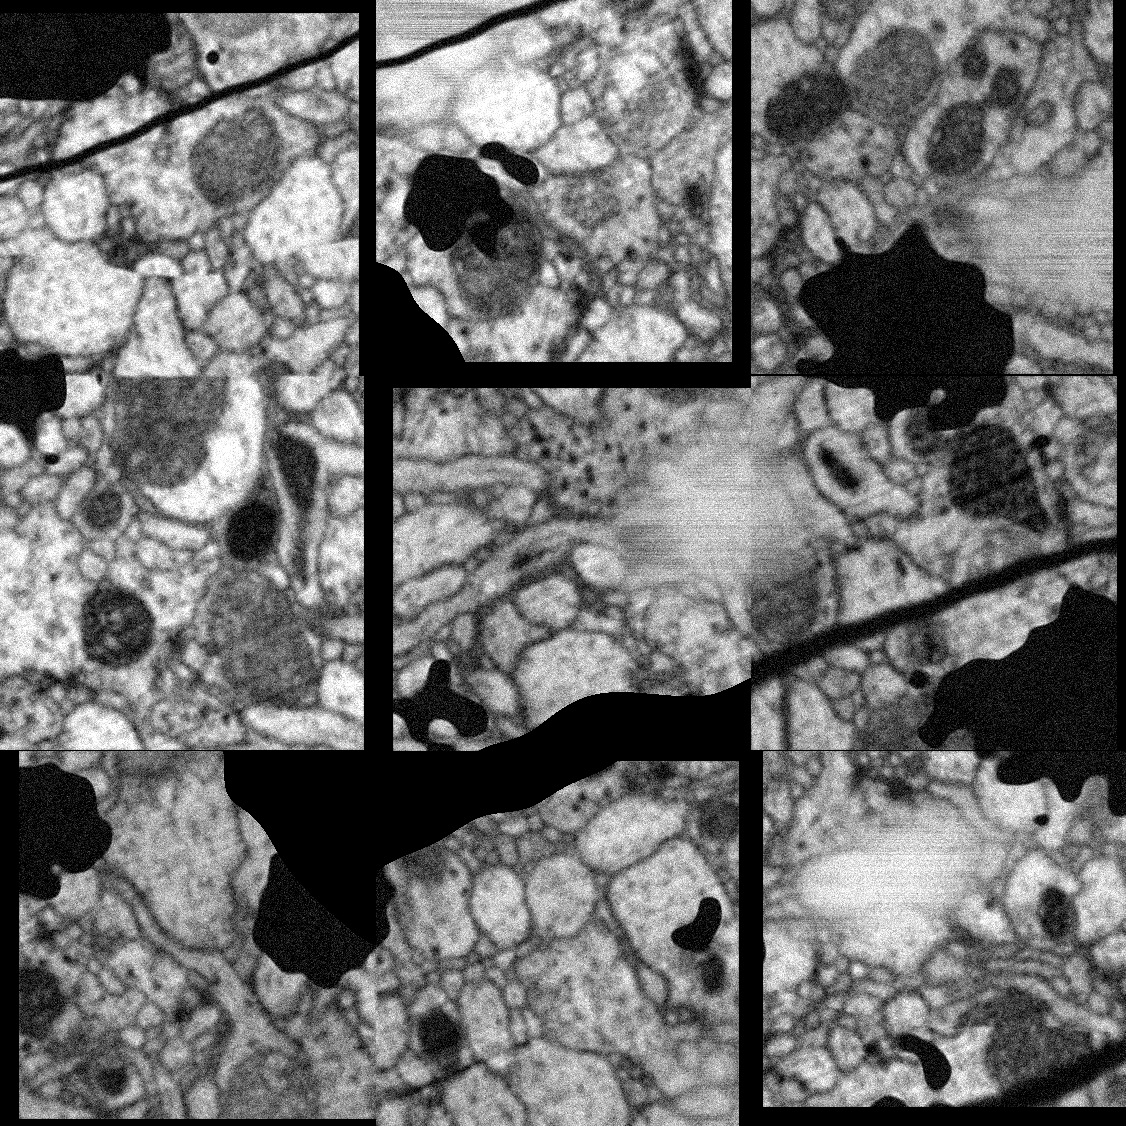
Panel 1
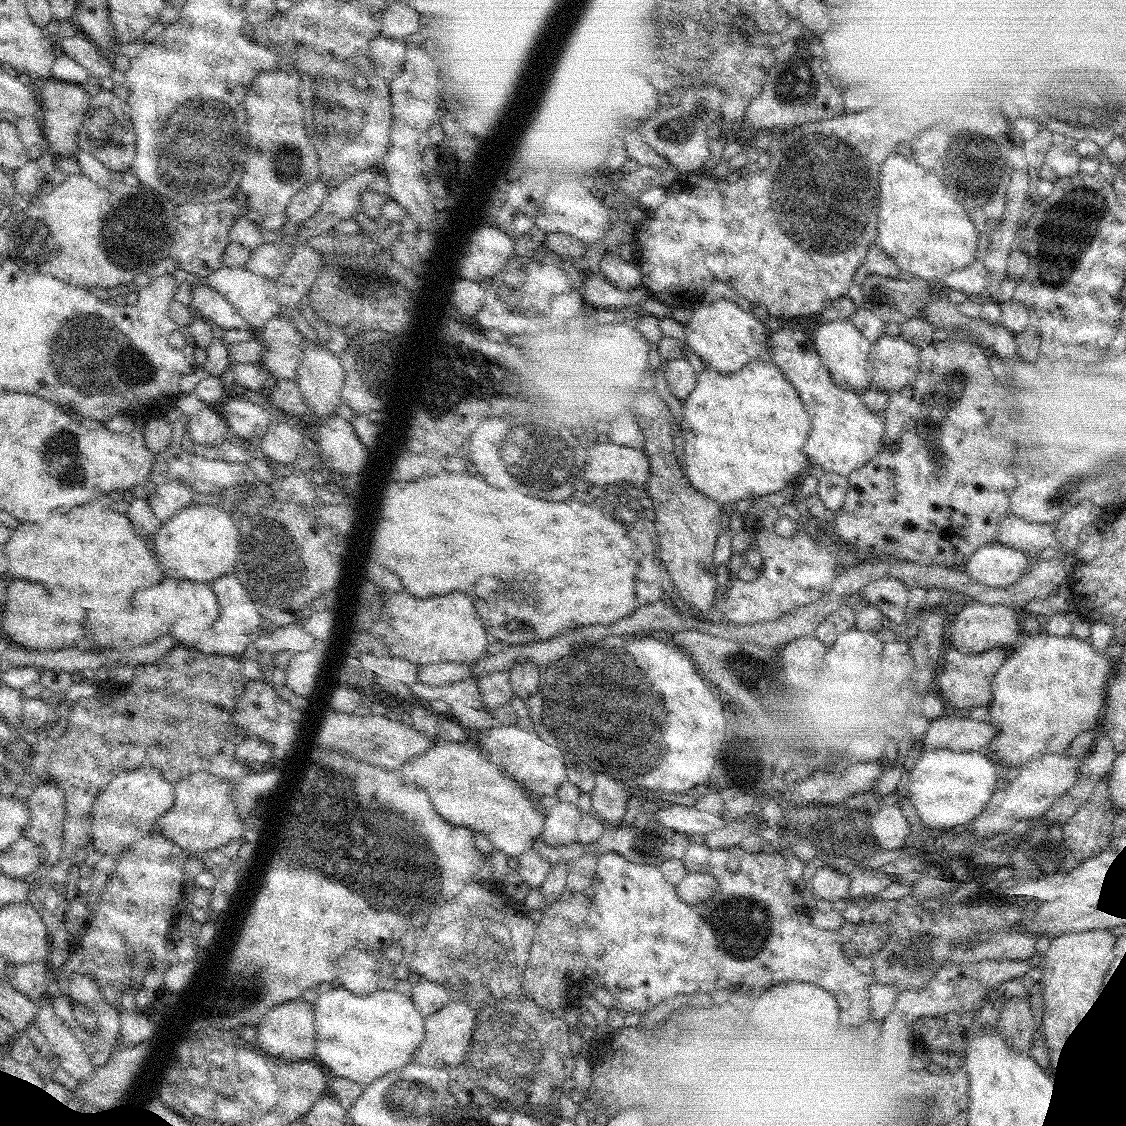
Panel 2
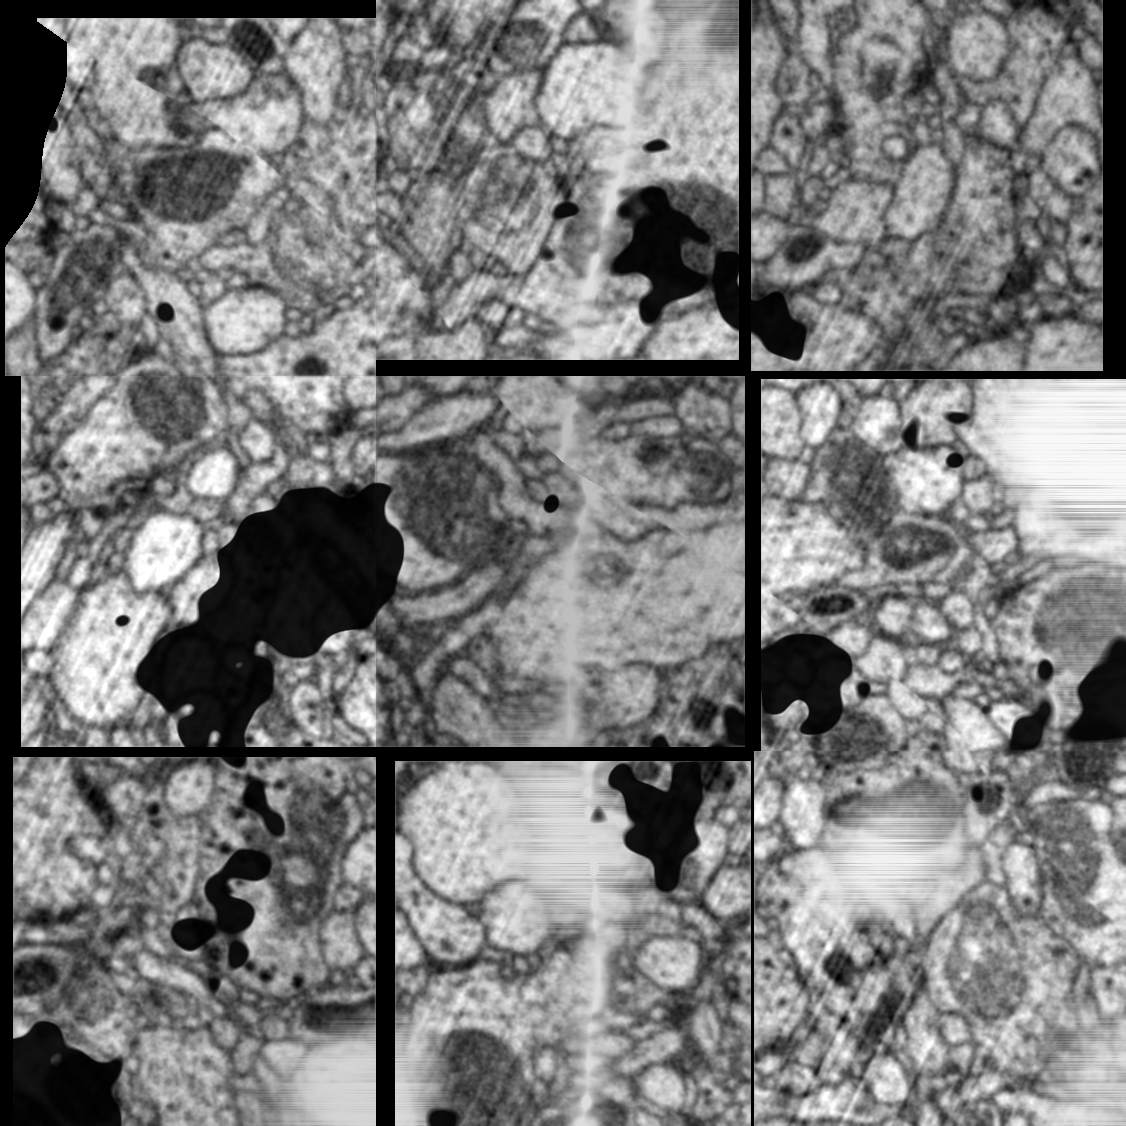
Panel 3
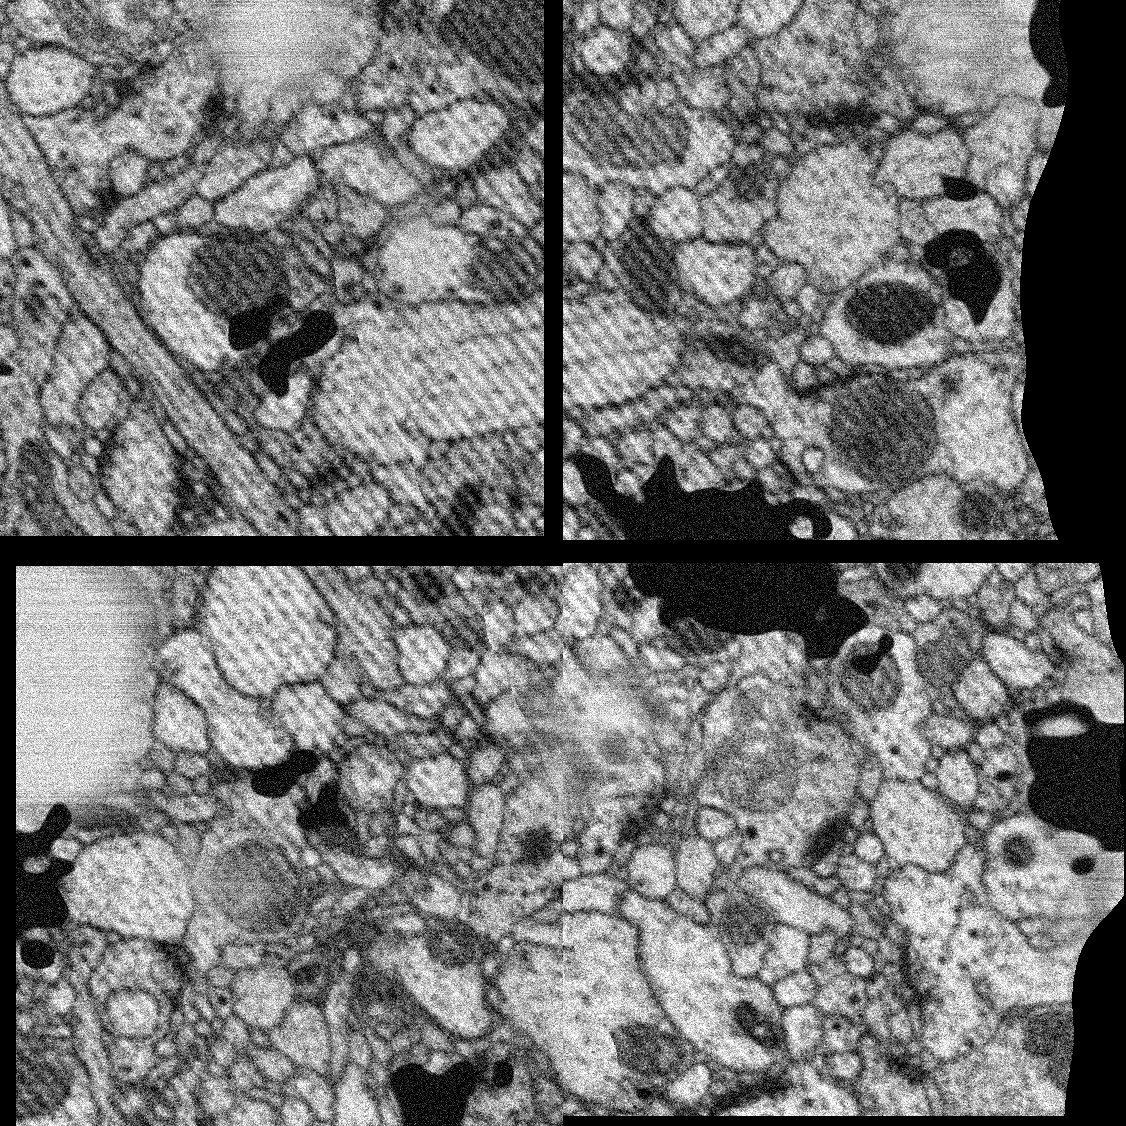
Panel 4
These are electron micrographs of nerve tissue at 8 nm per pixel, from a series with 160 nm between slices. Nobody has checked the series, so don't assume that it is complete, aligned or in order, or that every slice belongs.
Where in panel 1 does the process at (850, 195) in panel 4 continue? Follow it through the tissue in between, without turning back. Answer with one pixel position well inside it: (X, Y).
(578, 1110)

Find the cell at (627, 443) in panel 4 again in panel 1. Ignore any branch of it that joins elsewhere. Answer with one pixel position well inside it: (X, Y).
(810, 412)

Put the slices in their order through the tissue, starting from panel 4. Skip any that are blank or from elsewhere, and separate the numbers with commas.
4, 3, 2, 1

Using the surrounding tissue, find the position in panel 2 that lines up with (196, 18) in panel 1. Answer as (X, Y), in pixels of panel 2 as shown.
(673, 92)

